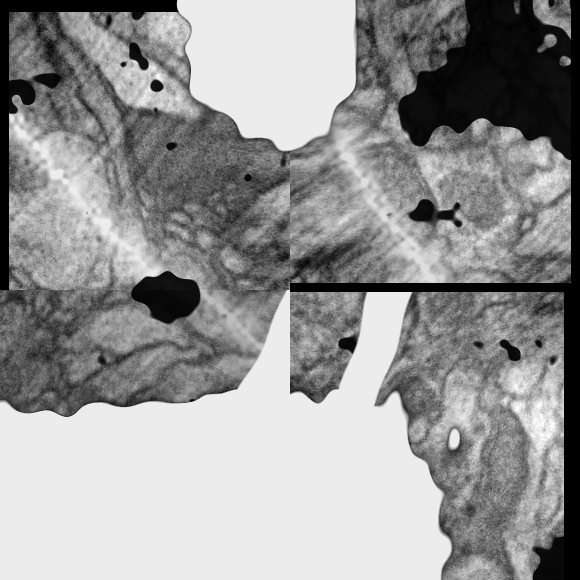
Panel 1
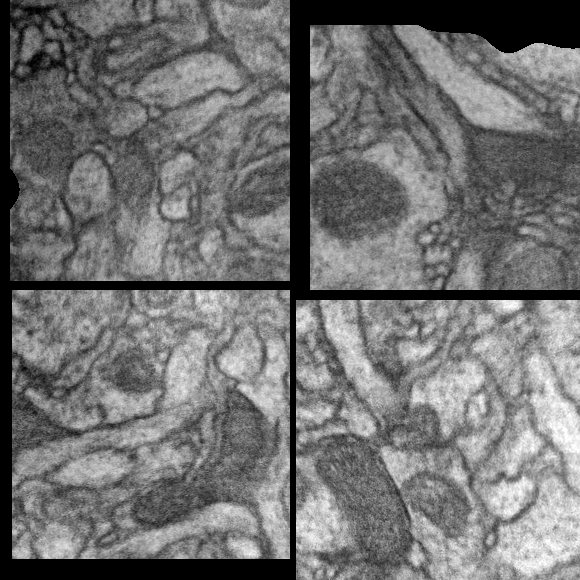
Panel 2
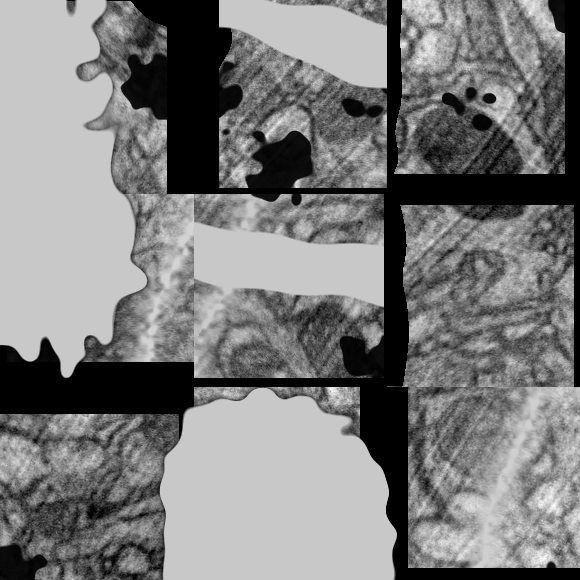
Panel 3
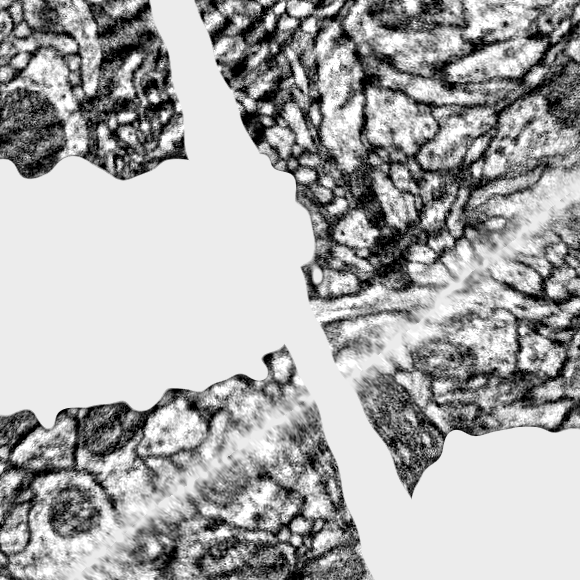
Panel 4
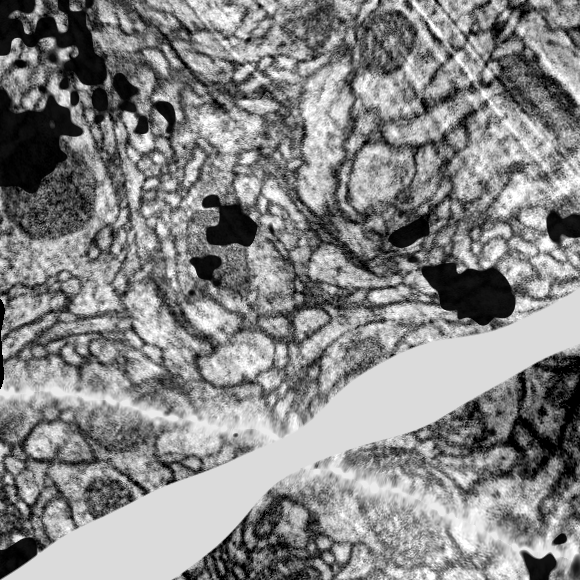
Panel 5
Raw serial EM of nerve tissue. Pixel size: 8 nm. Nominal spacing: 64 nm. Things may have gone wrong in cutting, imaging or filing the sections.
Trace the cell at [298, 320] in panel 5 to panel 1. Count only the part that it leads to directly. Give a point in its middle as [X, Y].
[366, 97]

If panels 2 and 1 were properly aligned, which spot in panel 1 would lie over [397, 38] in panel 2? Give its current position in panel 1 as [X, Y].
[63, 34]

